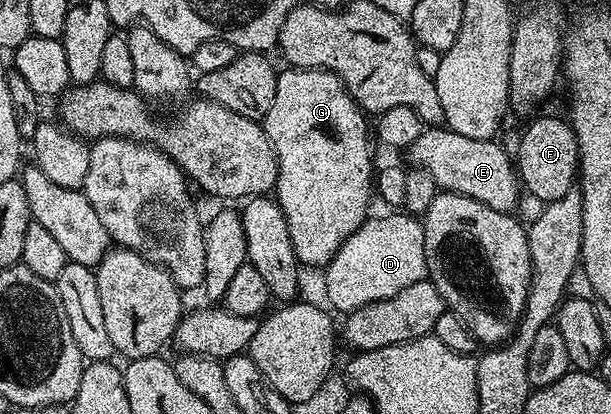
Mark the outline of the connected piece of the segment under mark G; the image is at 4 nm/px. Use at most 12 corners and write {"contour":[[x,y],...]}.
{"contour":[[285,68],[263,119],[298,263],[365,223],[375,165],[338,74]]}

